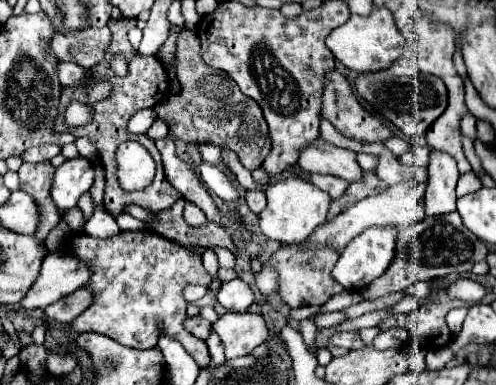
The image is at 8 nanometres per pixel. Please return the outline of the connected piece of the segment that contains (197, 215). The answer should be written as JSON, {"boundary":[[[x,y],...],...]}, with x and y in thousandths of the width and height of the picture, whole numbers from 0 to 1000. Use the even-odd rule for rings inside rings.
{"boundary":[[[375,522],[375,538],[371,538],[371,569],[375,569],[375,579],[379,579],[379,584],[395,590],[395,584],[411,584],[415,558],[411,558],[411,553],[391,532],[391,527]]]}

